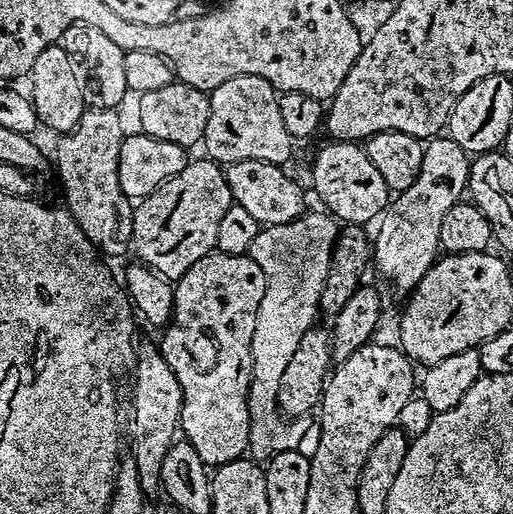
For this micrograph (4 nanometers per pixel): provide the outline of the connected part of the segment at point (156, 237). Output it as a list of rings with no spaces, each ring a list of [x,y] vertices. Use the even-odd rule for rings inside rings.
[[[208,158],[190,159],[189,165],[175,178],[167,178],[159,190],[136,201],[133,209],[132,251],[146,268],[153,269],[170,282],[175,282],[199,258],[217,247],[219,221],[233,205],[222,165]]]

